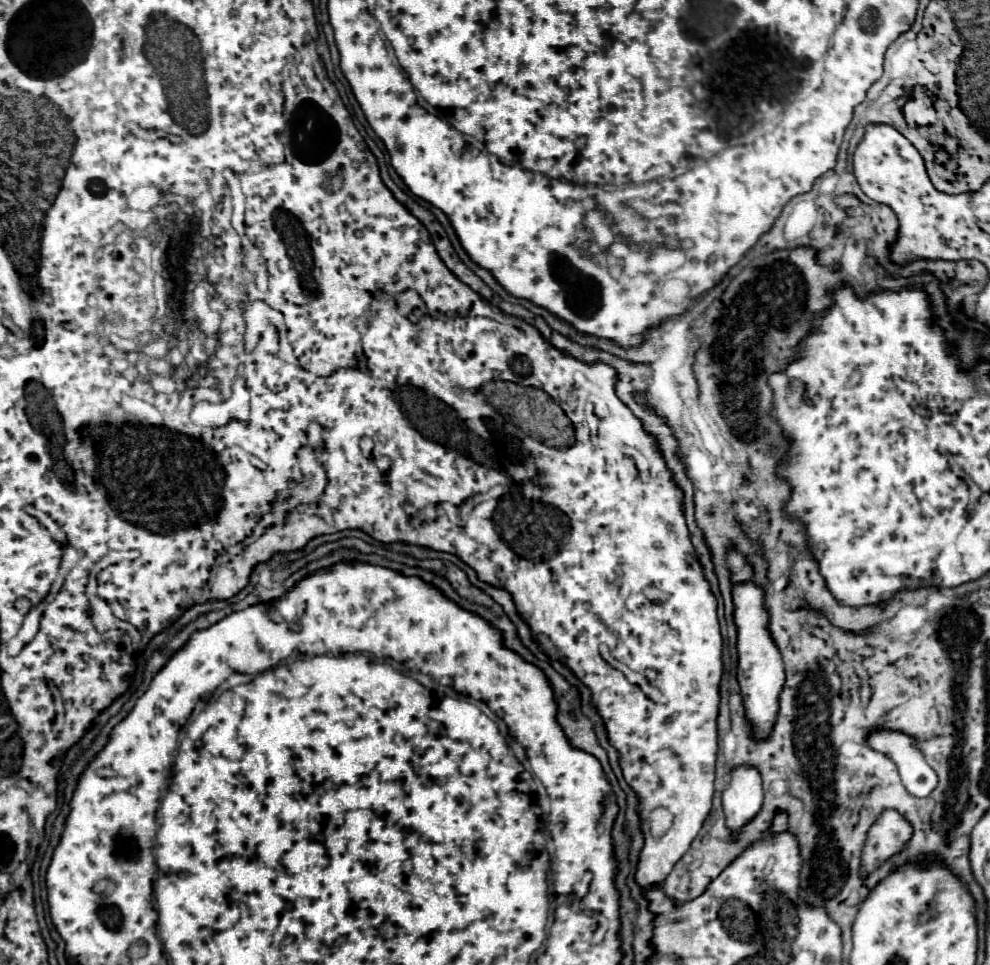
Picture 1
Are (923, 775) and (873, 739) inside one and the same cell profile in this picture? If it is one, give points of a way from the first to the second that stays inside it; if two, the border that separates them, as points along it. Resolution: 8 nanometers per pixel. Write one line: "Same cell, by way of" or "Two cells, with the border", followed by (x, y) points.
Same cell, by way of (902, 752)

